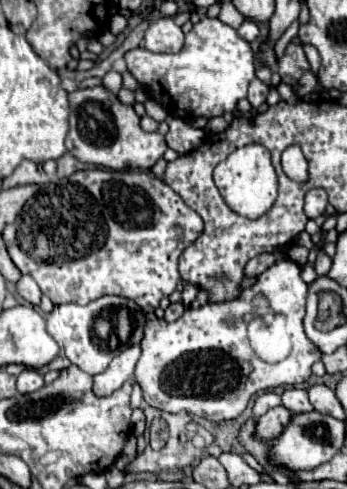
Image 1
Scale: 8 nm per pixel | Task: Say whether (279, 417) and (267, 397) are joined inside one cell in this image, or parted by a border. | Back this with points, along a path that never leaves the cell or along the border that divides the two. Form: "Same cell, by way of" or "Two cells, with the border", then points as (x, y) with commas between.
Two cells, with the border (257, 419), (260, 418), (260, 416), (266, 414), (268, 410), (274, 409), (276, 406), (281, 405)

